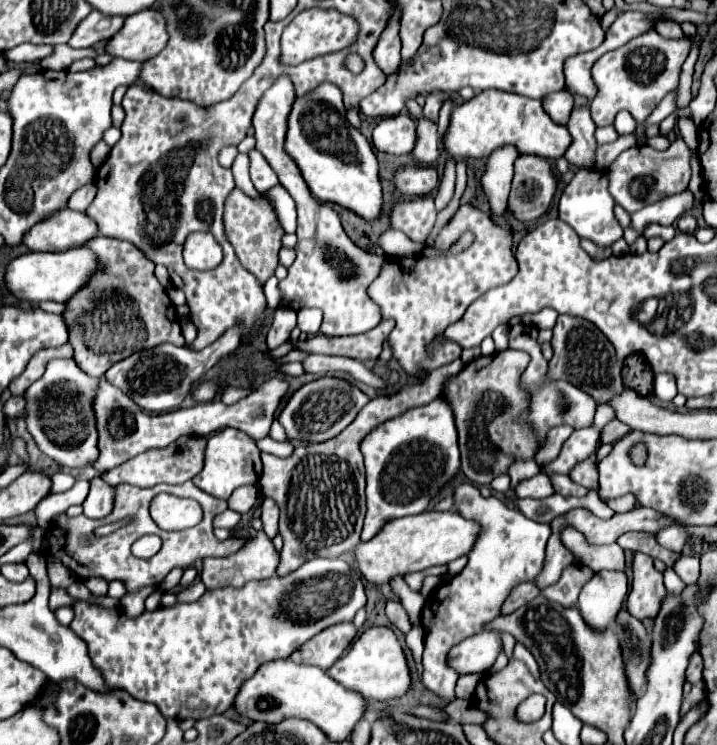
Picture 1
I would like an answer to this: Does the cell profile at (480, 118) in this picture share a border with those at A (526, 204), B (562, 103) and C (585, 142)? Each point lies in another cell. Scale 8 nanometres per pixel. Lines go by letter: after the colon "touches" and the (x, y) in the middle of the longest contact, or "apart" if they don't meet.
A: touches (537, 156)
B: touches (549, 115)
C: touches (569, 141)

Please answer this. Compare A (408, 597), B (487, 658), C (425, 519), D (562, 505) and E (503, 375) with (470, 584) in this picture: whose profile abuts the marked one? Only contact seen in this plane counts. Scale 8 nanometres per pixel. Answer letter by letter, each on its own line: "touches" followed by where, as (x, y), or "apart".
A: touches (420, 612)
B: touches (458, 644)
C: touches (475, 520)
D: touches (532, 518)
E: touches (472, 483)

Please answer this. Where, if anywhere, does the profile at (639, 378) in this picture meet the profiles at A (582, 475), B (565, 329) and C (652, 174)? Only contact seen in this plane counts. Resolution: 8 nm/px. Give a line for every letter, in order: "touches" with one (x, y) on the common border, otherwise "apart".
A: apart
B: touches (622, 375)
C: apart

